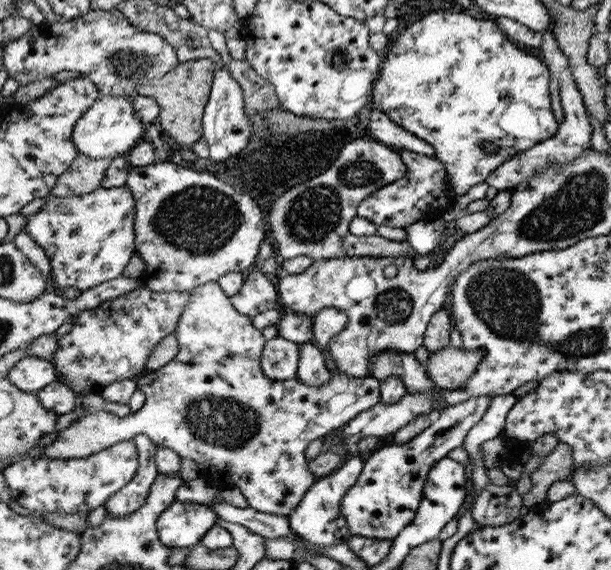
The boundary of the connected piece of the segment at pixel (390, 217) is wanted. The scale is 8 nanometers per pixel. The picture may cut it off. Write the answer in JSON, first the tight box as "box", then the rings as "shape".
{"box":[357,149,457,228],"shape":[[[399,149],[398,153],[408,166],[408,173],[399,180],[377,189],[371,196],[360,202],[357,216],[361,216],[379,226],[407,228],[423,218],[443,218],[453,206],[457,194],[449,187],[447,168],[436,156],[417,154],[416,151]]]}

